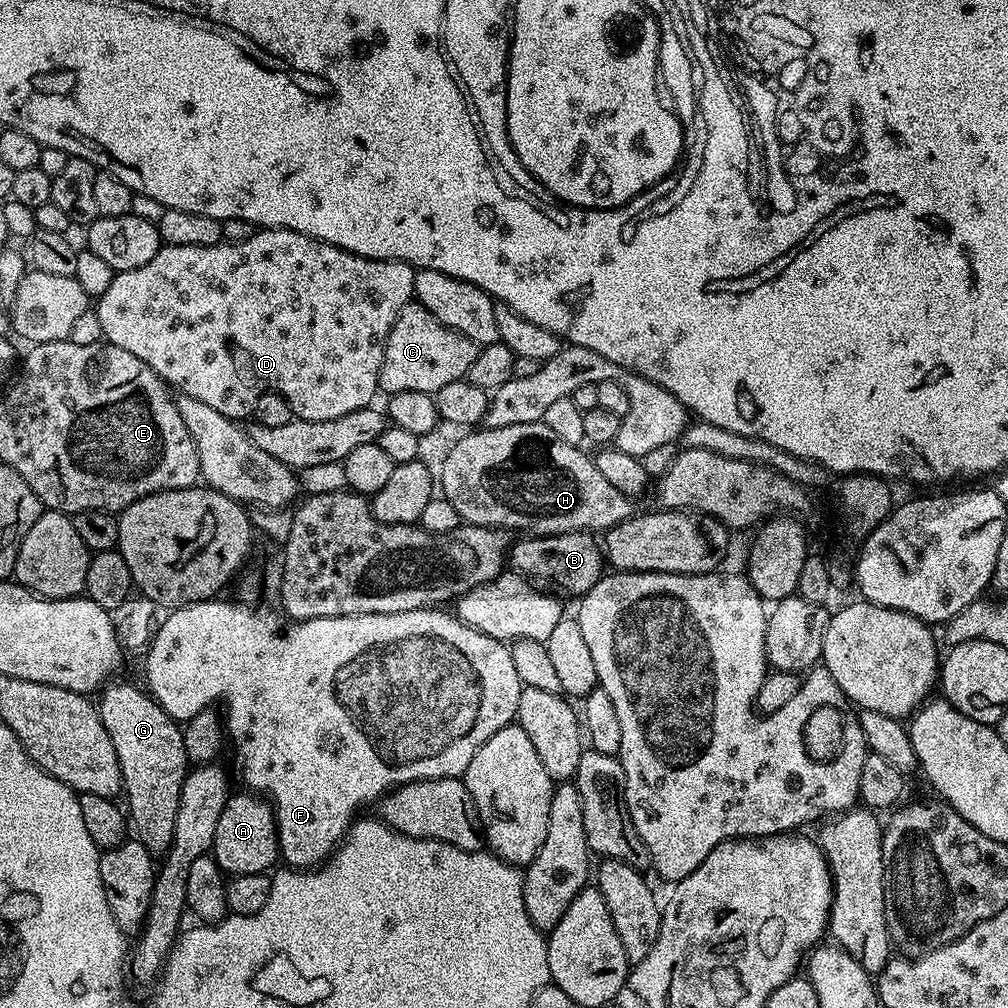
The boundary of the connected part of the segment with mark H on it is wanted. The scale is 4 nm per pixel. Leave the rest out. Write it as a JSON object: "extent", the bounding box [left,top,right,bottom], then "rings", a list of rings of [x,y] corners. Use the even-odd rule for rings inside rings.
{"extent":[438,418,633,537],"rings":[[[524,418],[519,422],[510,422],[506,426],[498,426],[497,428],[481,427],[479,430],[468,430],[463,433],[464,436],[448,453],[444,456],[444,465],[441,466],[440,472],[438,468],[438,484],[444,487],[442,492],[443,499],[450,502],[450,506],[454,506],[454,510],[458,510],[461,521],[465,525],[475,526],[478,528],[499,528],[501,530],[511,530],[516,534],[531,534],[533,537],[538,536],[557,536],[563,532],[583,532],[585,530],[607,530],[613,528],[615,524],[621,524],[623,520],[633,515],[633,501],[629,497],[623,496],[618,490],[614,490],[614,486],[610,486],[610,482],[606,482],[606,478],[602,478],[602,474],[598,474],[598,466],[595,459],[591,455],[587,456],[583,451],[583,447],[571,444],[570,442],[562,442],[562,438],[558,438],[558,434],[554,434],[554,430],[550,430],[550,426],[546,426],[539,419]]]}

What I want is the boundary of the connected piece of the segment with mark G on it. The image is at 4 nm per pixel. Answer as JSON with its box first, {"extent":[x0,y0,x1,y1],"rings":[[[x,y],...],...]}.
{"extent":[98,682,190,854],"rings":[[[109,682],[104,685],[102,691],[99,693],[98,707],[100,709],[100,717],[102,718],[102,726],[106,726],[106,734],[110,734],[110,742],[114,742],[114,750],[118,758],[118,766],[122,774],[122,782],[124,783],[122,789],[123,799],[128,799],[126,803],[126,816],[130,821],[131,831],[134,833],[135,839],[142,842],[142,846],[146,846],[146,850],[153,854],[163,854],[167,852],[170,842],[174,838],[174,818],[178,818],[178,798],[180,797],[180,787],[184,781],[185,776],[190,771],[190,765],[186,758],[186,750],[184,749],[184,733],[181,725],[170,718],[166,714],[166,710],[162,710],[162,706],[156,700],[153,700],[151,695],[143,687],[135,688],[132,684],[116,684],[117,682]]]}

